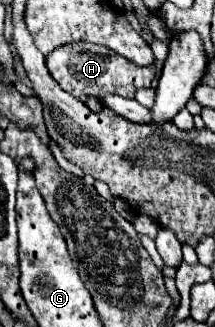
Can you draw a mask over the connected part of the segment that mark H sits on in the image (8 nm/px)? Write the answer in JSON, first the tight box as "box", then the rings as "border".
{"box":[45,41,155,99],"border":[[[85,41],[61,45],[59,49],[51,51],[45,57],[45,65],[47,65],[51,77],[59,83],[59,87],[67,93],[73,93],[75,97],[91,95],[95,99],[101,99],[109,93],[117,93],[125,99],[133,99],[135,91],[141,87],[149,87],[155,77],[155,65],[139,67],[107,47],[91,45]]]}

